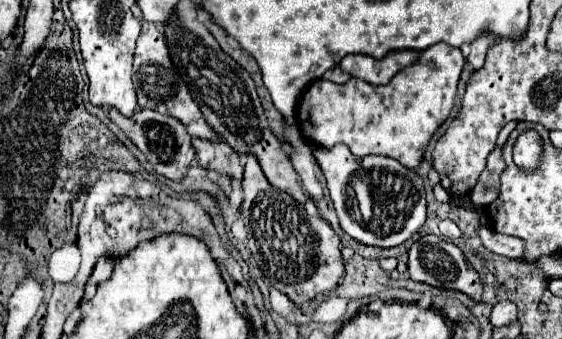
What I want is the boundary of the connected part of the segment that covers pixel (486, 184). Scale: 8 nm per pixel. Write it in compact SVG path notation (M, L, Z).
M495 147L487 157L485 171L479 175L477 185L469 193L469 199L471 199L473 205L483 207L483 205L489 205L497 199L497 195L499 195L499 175L501 175L503 169L505 169L503 153L501 153L499 147Z

